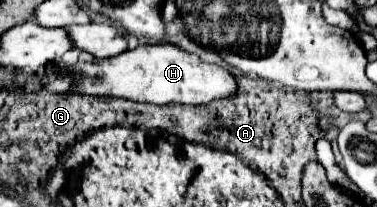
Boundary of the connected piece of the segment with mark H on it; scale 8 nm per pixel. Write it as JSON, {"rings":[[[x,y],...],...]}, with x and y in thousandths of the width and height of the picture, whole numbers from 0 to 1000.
{"rings":[[[419,208],[403,227],[340,237],[308,275],[255,285],[239,256],[212,256],[207,304],[170,314],[143,304],[138,362],[186,372],[180,449],[233,449],[233,459],[297,459],[329,469],[366,498],[493,498],[493,507],[546,507],[568,478],[615,469],[626,440],[621,372],[573,304],[546,304],[525,266],[499,256],[451,208]]]}

